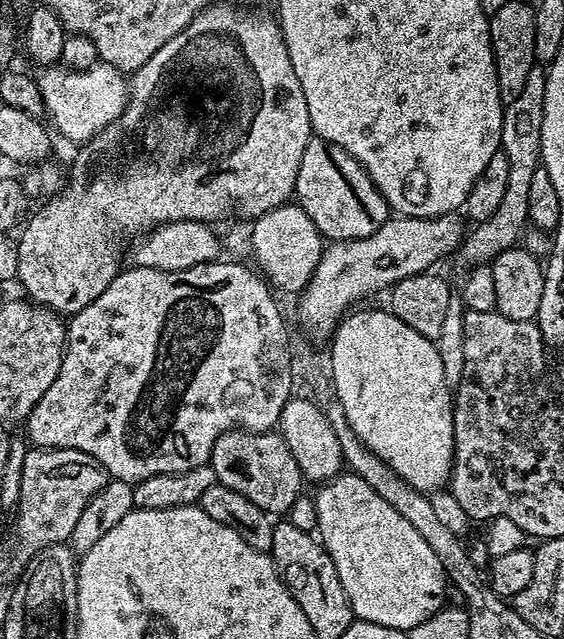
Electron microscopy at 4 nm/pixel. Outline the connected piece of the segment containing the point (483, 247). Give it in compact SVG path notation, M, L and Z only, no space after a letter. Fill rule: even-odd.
M543 69L532 70L530 76L526 76L522 93L504 107L500 148L506 156L506 164L510 164L510 177L506 183L506 192L502 195L502 205L494 212L494 216L490 216L490 220L485 222L475 223L465 233L463 242L456 249L454 261L461 272L473 270L476 266L487 266L502 252L513 249L521 241L529 225L530 180L534 177L534 172L542 166L542 116L546 104L547 79L547 73Z

